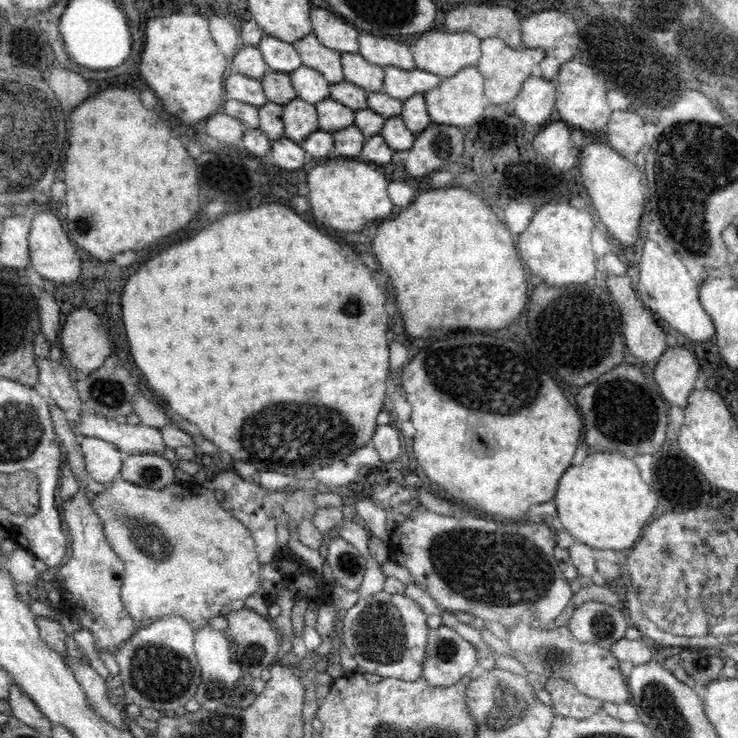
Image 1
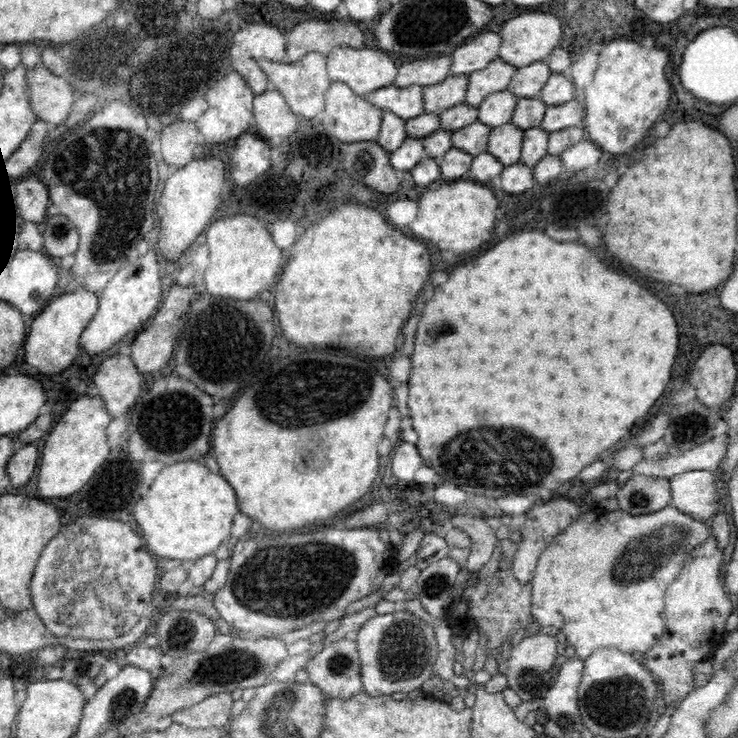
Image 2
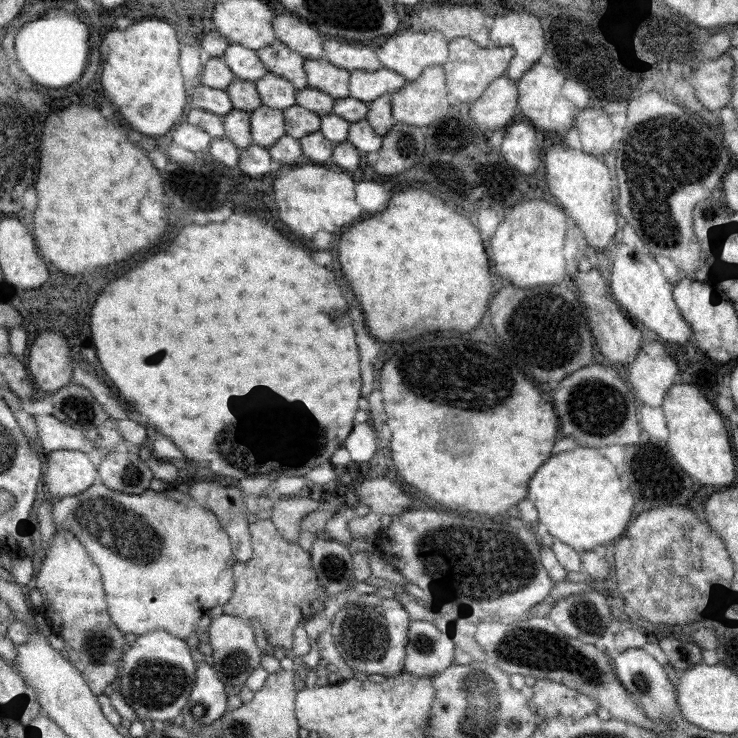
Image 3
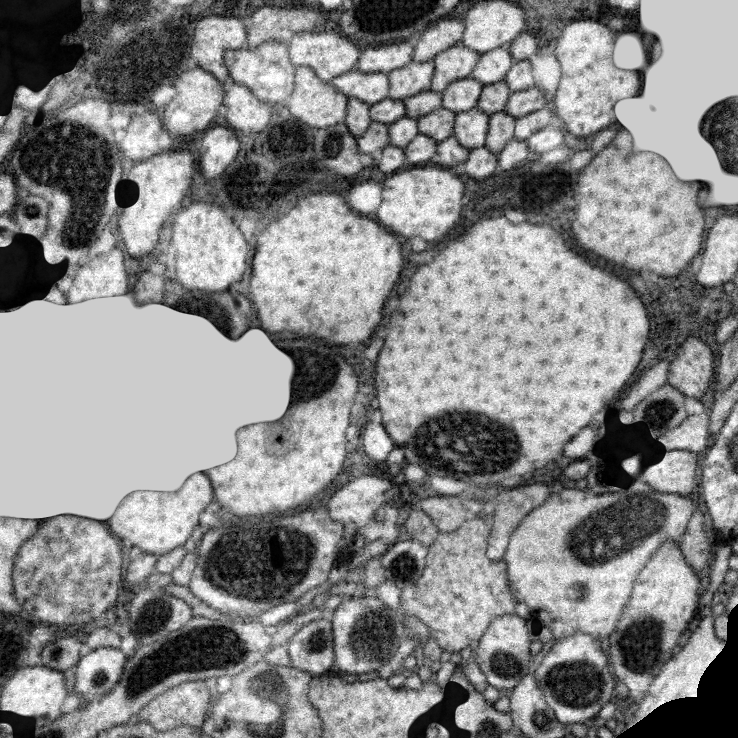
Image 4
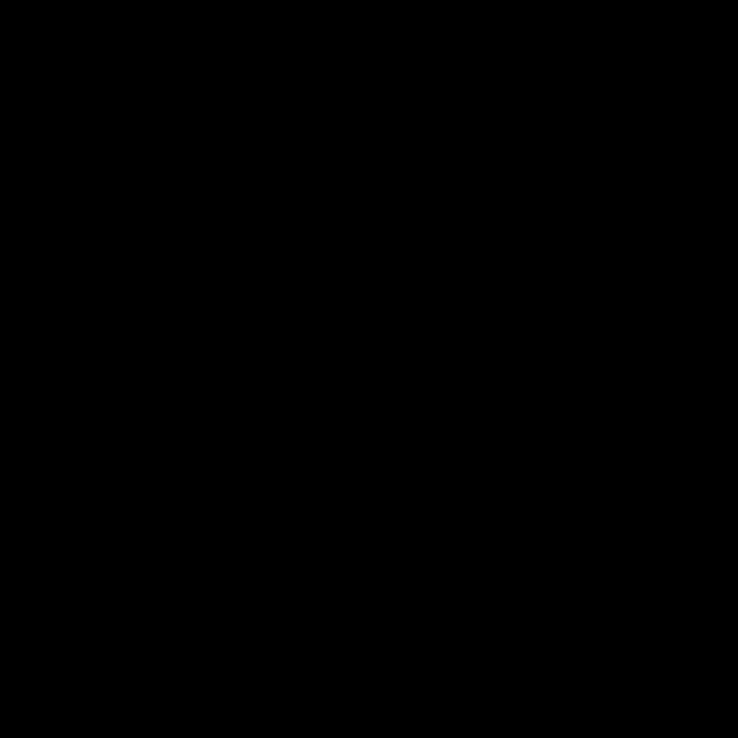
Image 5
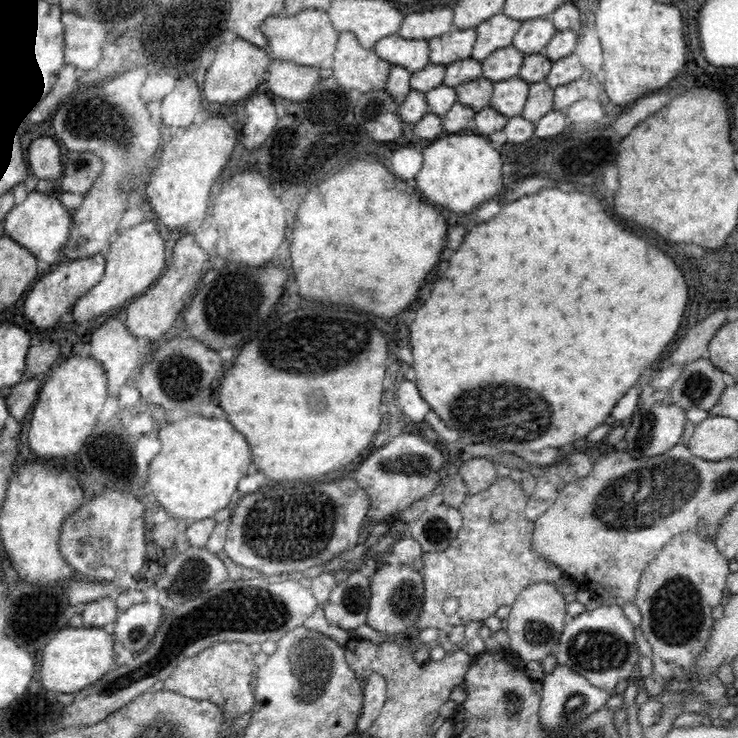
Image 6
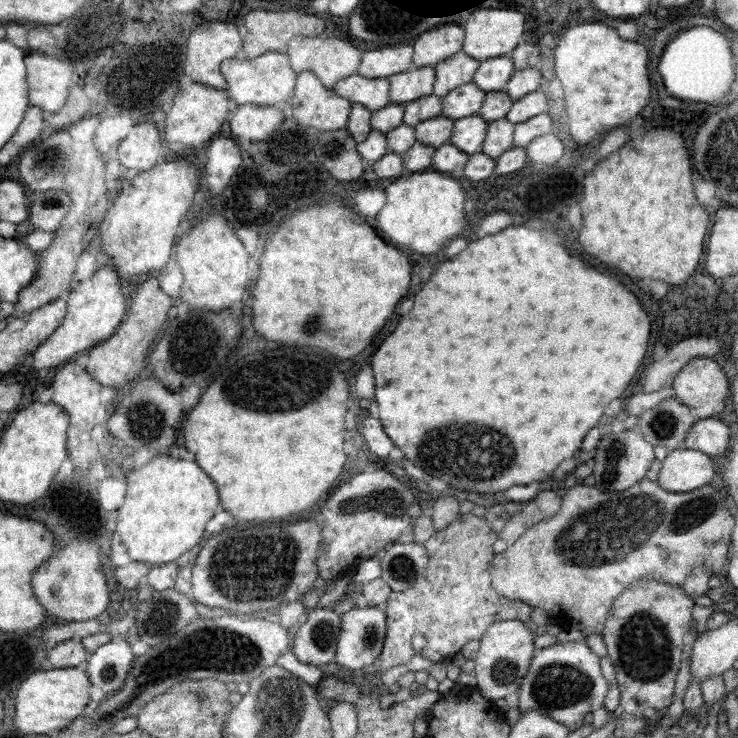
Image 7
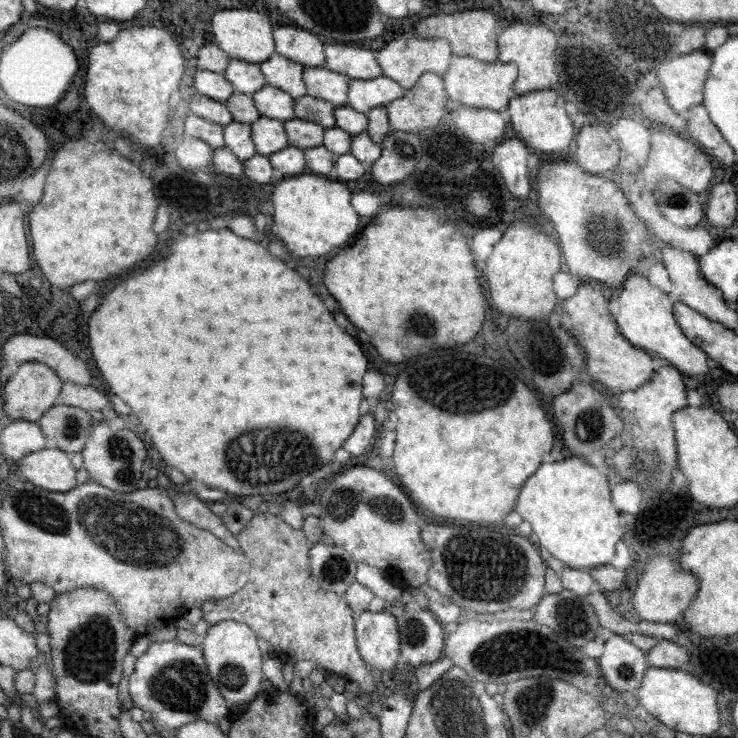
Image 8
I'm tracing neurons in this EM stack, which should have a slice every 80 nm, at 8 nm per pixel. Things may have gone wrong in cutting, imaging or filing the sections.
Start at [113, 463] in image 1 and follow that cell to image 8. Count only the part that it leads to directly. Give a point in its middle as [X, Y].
[52, 469]

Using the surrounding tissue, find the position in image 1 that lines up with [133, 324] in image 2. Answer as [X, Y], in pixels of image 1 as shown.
[663, 318]

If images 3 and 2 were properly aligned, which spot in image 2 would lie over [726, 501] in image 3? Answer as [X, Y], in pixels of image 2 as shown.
[43, 516]

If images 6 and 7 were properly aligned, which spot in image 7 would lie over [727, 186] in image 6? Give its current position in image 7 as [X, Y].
[689, 219]

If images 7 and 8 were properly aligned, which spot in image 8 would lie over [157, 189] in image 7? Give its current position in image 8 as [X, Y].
[580, 189]

